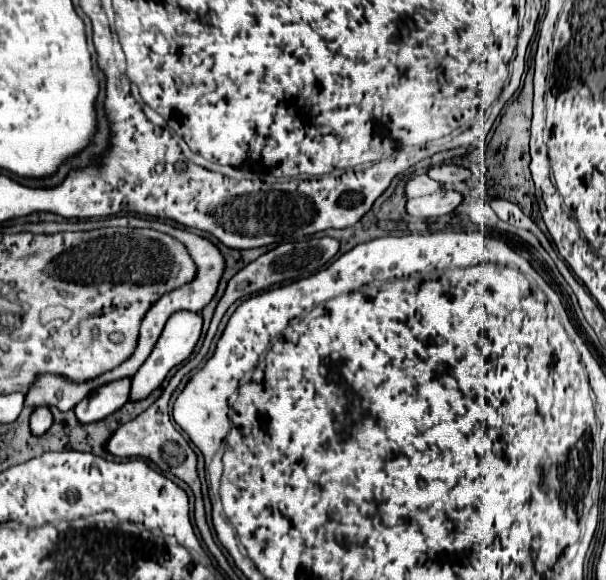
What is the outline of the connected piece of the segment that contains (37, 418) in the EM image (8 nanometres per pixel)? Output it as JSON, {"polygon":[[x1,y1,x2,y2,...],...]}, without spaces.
{"polygon":[[39,405,33,409,31,413,31,431,35,435,43,435,53,423,53,415,51,415,51,409,47,405]]}

